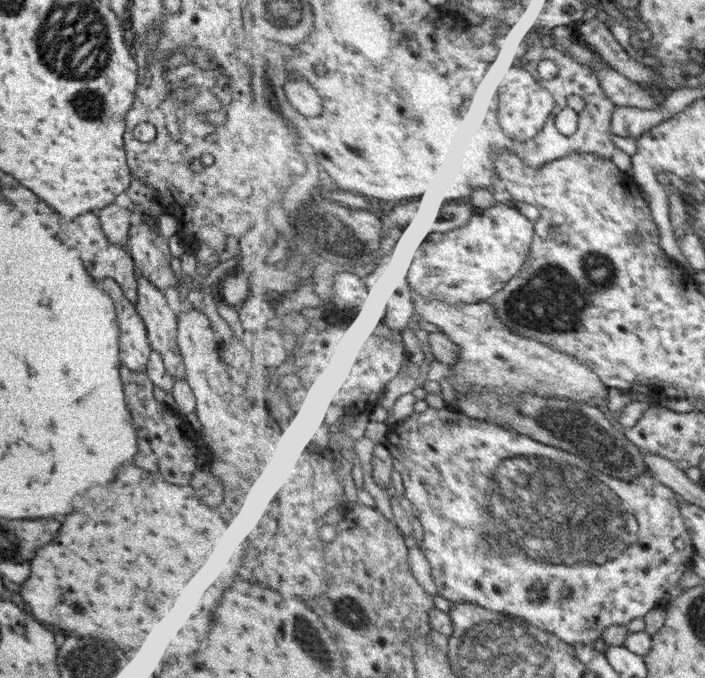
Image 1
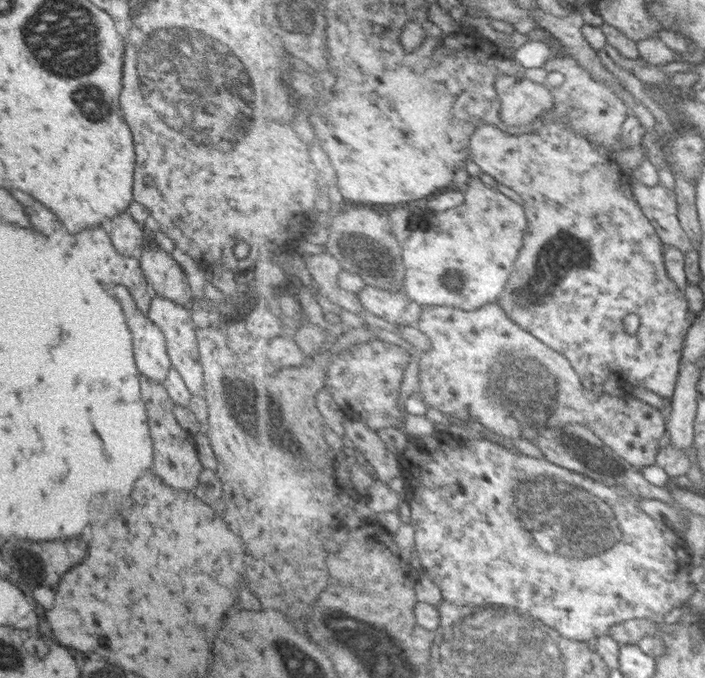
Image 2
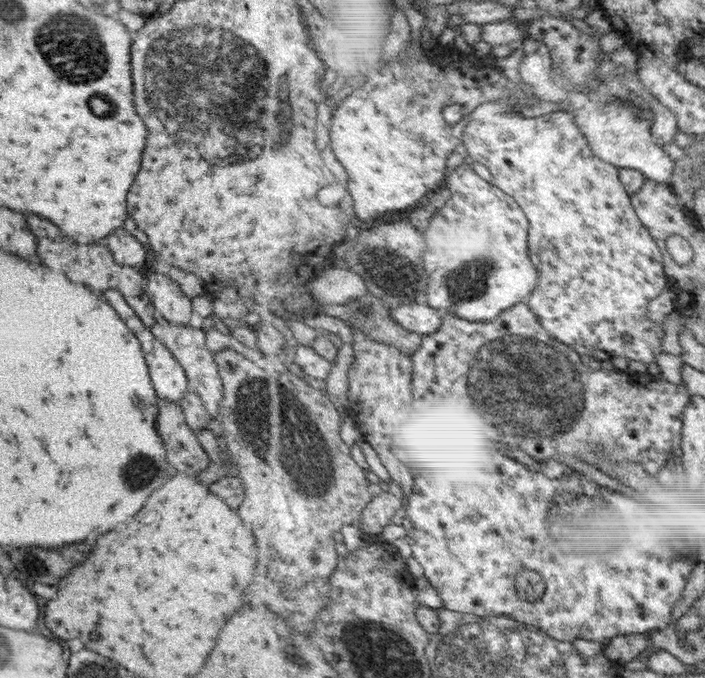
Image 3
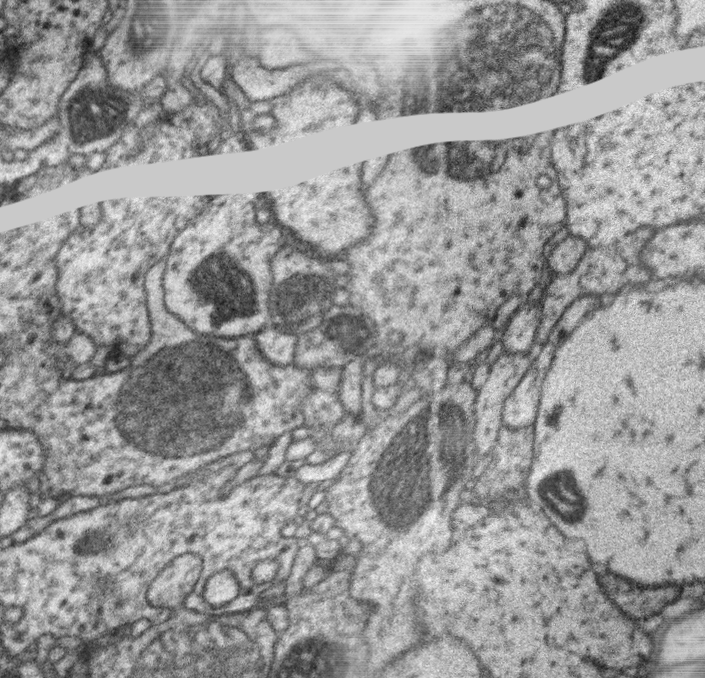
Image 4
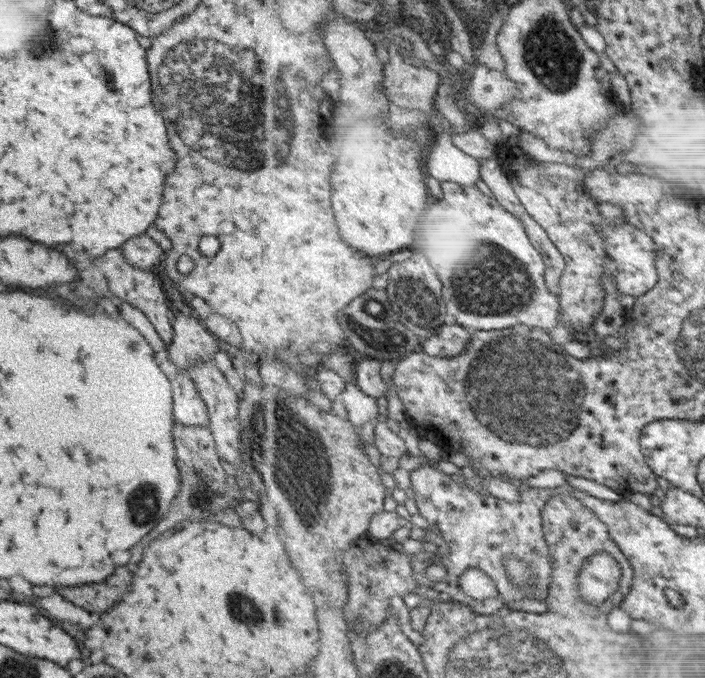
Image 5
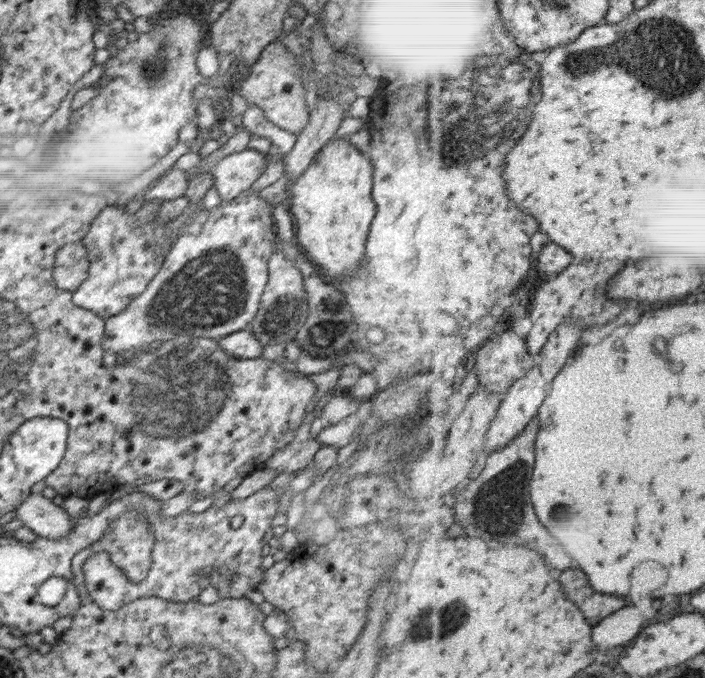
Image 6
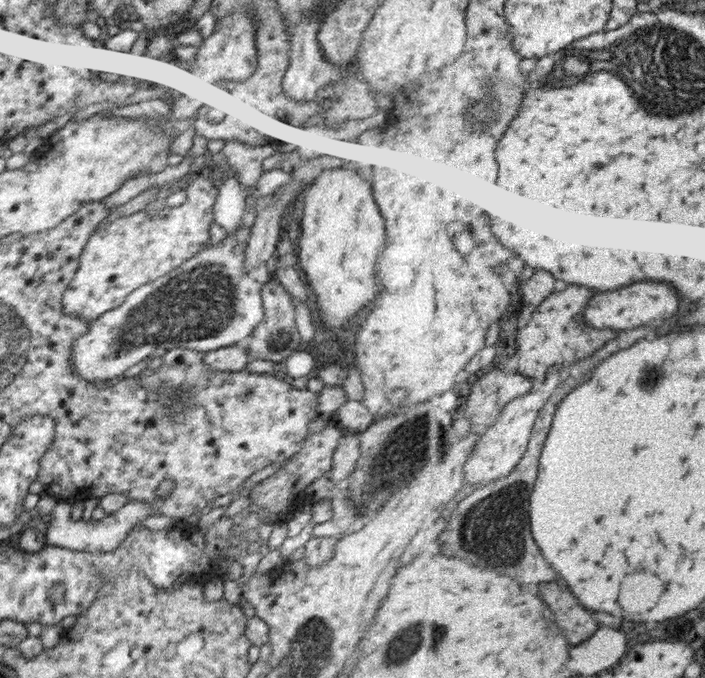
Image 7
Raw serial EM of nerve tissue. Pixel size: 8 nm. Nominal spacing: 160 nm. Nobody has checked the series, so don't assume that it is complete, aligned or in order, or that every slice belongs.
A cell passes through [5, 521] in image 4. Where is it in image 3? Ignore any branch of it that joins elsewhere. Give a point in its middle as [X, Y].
[698, 418]

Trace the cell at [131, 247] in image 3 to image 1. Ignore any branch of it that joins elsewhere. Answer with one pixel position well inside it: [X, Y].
[115, 222]

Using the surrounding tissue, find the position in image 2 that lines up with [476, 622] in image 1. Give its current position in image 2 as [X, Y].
[468, 613]

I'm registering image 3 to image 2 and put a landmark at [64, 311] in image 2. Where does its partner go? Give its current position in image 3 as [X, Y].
[57, 315]

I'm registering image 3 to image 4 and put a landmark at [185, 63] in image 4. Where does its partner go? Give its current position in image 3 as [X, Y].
[504, 78]

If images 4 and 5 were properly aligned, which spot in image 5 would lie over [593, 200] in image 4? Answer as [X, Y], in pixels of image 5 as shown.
[110, 193]

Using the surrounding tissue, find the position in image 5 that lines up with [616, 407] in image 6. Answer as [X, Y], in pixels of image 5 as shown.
[88, 407]

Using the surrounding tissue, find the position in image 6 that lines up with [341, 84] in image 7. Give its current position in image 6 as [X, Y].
[336, 93]

